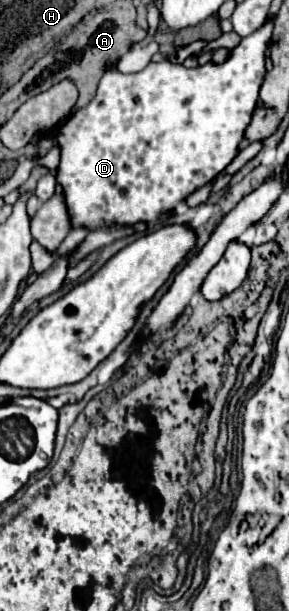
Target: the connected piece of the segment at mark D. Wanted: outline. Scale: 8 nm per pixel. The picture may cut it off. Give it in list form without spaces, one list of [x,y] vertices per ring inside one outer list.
[[[268,20],[260,30],[256,30],[254,34],[246,36],[240,40],[240,44],[236,48],[230,50],[226,62],[206,62],[202,66],[196,66],[196,68],[186,68],[182,64],[174,64],[170,60],[162,60],[162,62],[150,62],[144,70],[140,72],[134,72],[134,74],[122,74],[118,72],[116,68],[110,68],[102,80],[100,80],[100,86],[98,86],[98,92],[94,96],[94,100],[76,110],[58,130],[58,146],[60,146],[60,164],[56,168],[56,184],[62,186],[64,190],[64,198],[66,198],[66,208],[70,210],[70,222],[72,222],[72,228],[86,228],[86,230],[98,230],[98,228],[108,228],[108,226],[114,226],[114,224],[120,224],[120,226],[132,226],[132,224],[138,224],[138,222],[152,222],[156,220],[162,212],[170,212],[174,210],[182,200],[186,200],[192,192],[196,192],[198,188],[210,184],[212,180],[216,180],[216,176],[220,176],[224,172],[224,168],[238,156],[238,148],[244,140],[244,132],[246,132],[246,126],[250,124],[250,118],[256,110],[256,104],[258,104],[258,90],[264,82],[264,76],[266,76],[266,48],[268,48],[268,42],[270,42],[270,36],[272,36],[272,20]]]

